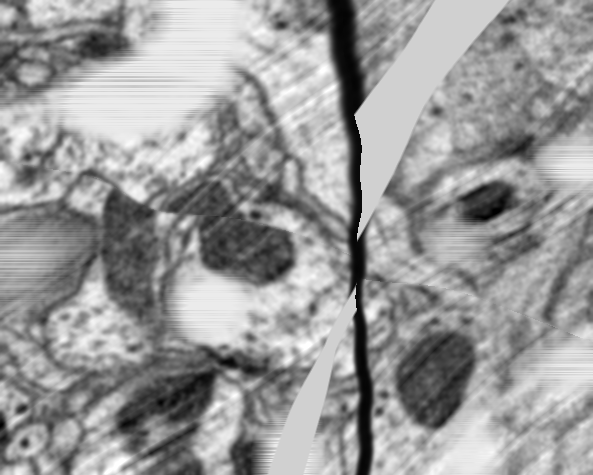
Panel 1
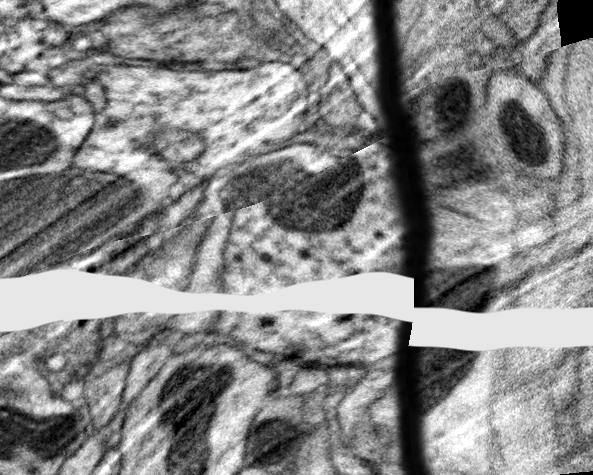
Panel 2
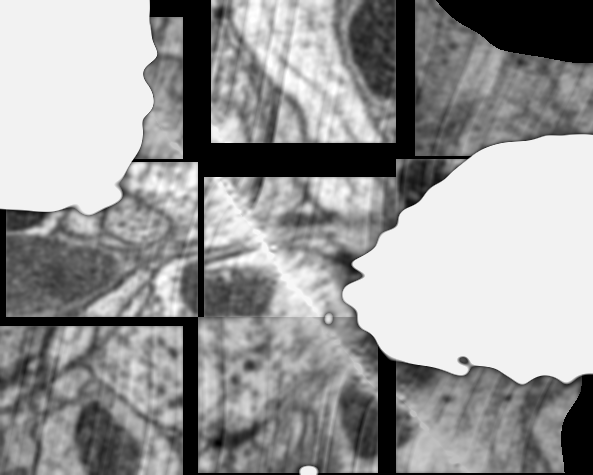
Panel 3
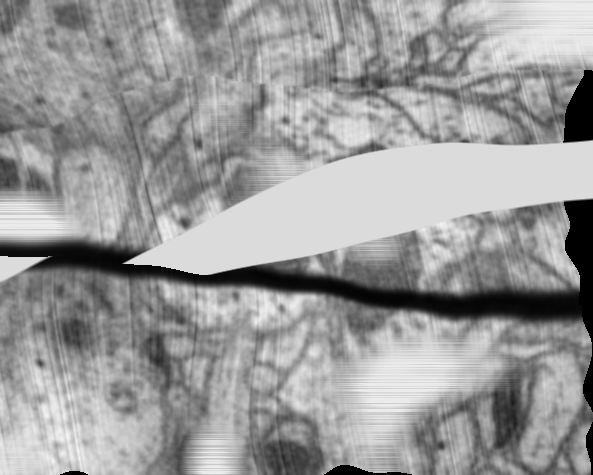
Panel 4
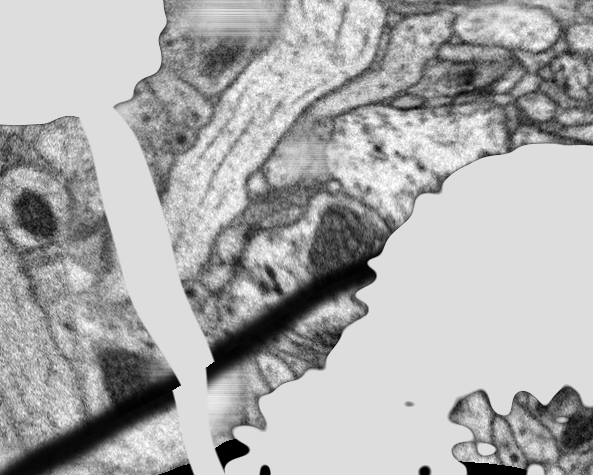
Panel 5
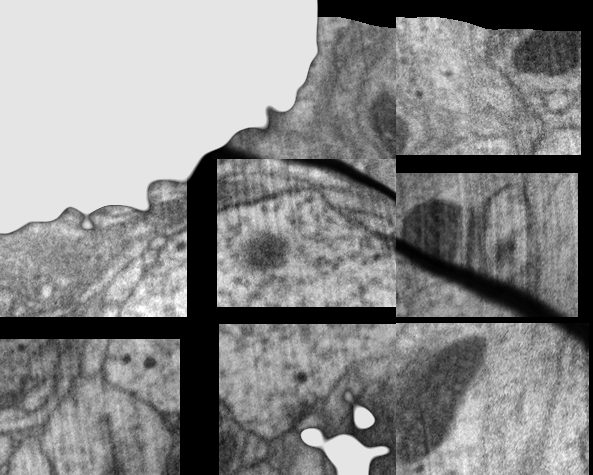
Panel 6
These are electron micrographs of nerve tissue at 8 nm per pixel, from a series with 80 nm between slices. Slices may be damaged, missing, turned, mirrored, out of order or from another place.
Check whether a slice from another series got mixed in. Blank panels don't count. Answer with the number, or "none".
none

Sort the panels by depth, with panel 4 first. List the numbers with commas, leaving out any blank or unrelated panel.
4, 1, 5, 2, 3, 6

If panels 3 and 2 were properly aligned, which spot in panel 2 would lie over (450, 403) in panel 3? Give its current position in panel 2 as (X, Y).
(506, 366)

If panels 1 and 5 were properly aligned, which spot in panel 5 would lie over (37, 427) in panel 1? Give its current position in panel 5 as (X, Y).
(526, 432)

